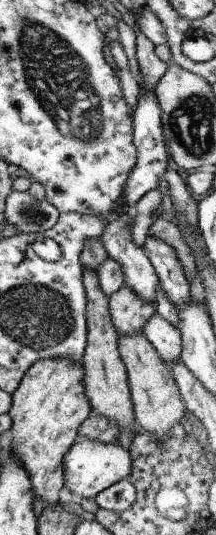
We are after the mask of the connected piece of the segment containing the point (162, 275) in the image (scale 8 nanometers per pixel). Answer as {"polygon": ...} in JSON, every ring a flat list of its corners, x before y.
{"polygon":[[147,235,143,245,157,277,158,283,167,293,169,301,178,310,183,304,186,304,191,296,189,294,189,282,183,273,181,262,175,254,173,246,169,246,160,238]]}

